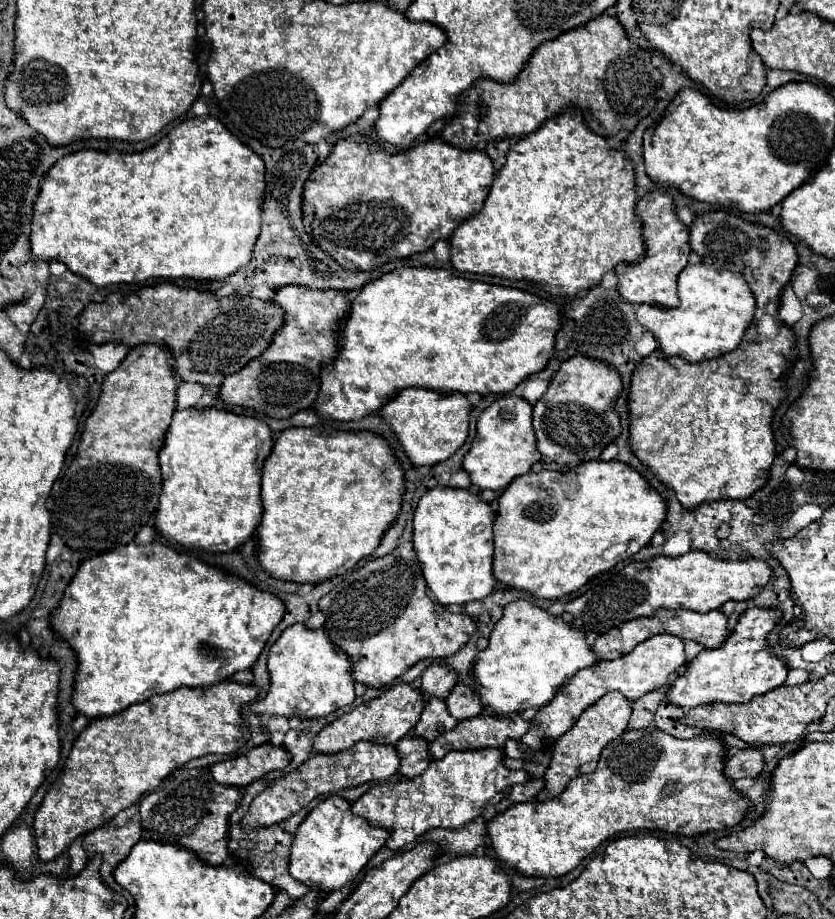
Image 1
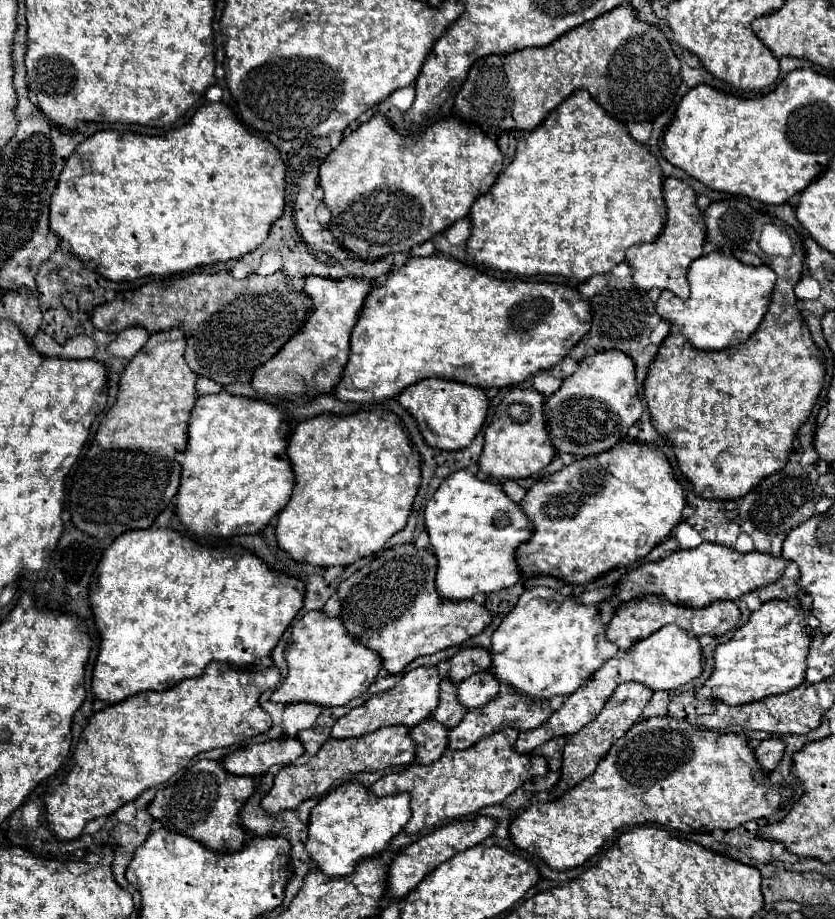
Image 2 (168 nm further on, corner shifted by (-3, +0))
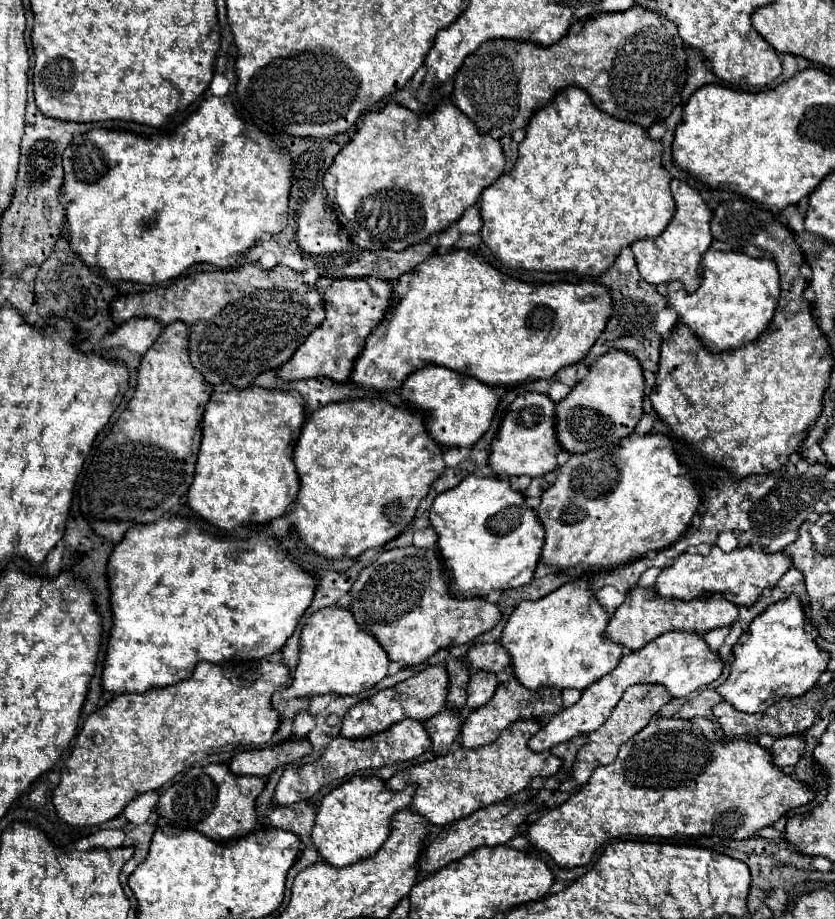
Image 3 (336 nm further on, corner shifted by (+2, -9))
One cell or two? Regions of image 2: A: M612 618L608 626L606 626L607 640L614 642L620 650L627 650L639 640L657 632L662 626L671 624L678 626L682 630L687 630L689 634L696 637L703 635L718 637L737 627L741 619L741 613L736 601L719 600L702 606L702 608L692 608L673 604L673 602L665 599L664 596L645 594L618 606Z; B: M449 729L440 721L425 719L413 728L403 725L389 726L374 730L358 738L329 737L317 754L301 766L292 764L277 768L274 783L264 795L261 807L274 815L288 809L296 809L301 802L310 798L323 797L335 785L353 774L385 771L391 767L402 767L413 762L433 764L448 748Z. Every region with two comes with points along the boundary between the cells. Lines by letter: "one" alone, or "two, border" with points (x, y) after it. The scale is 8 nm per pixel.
A: one
B: two, border (410, 729), (411, 737), (415, 742), (415, 761)

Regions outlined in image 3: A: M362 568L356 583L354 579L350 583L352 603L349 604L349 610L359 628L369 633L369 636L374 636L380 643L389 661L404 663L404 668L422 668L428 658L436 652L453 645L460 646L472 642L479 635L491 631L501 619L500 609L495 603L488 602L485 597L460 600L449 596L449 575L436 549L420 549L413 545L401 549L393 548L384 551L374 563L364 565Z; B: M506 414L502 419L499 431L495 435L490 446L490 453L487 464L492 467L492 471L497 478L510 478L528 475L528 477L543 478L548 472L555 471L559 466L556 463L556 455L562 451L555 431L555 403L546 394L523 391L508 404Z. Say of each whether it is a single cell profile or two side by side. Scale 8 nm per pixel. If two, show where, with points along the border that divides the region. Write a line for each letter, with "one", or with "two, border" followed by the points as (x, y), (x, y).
A: one
B: one

